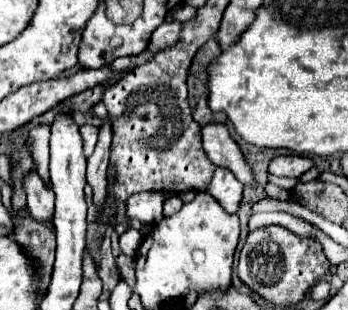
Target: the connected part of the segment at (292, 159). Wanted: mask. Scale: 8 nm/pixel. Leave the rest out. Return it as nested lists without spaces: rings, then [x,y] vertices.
[[[277,154],[269,160],[269,172],[275,176],[297,178],[313,166],[313,160],[303,154]]]

